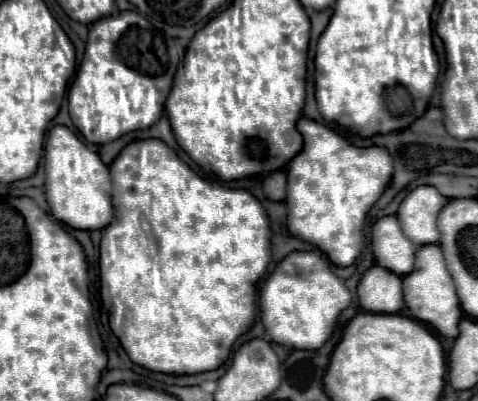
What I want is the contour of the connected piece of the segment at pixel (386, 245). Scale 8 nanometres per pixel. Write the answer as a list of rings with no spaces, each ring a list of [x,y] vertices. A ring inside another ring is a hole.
[[[385,216],[373,224],[371,246],[379,266],[405,276],[413,272],[417,248],[401,232],[397,216]]]

